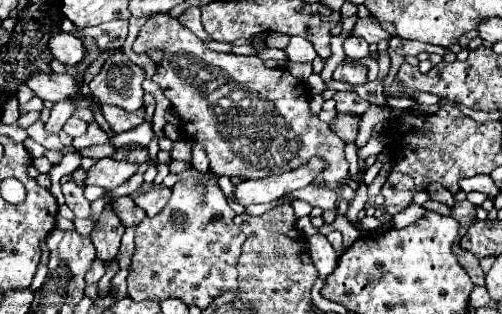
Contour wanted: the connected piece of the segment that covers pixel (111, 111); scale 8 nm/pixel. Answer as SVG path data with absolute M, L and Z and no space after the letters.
M104 105L102 107L102 115L104 119L110 123L110 127L116 131L116 133L124 133L124 131L130 131L134 127L138 127L140 123L144 123L144 107L140 107L140 111L134 111L134 113L128 113L120 107L112 107L112 105Z

